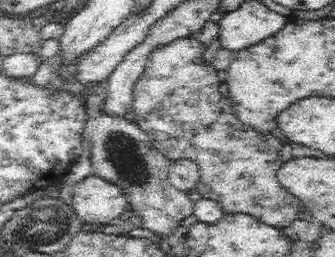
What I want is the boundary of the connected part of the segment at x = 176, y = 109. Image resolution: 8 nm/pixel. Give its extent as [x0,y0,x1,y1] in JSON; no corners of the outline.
[133,37,300,227]

